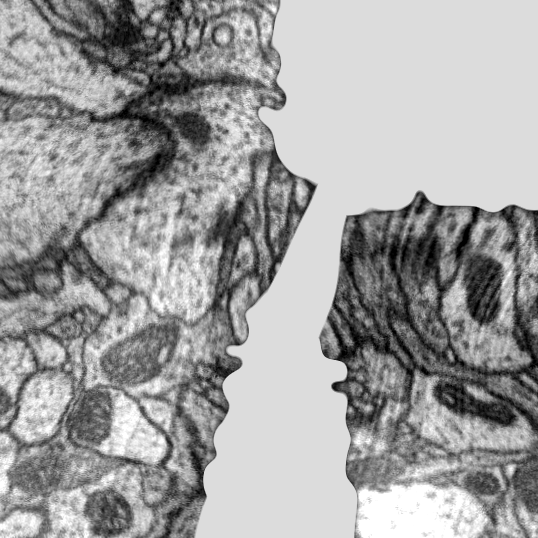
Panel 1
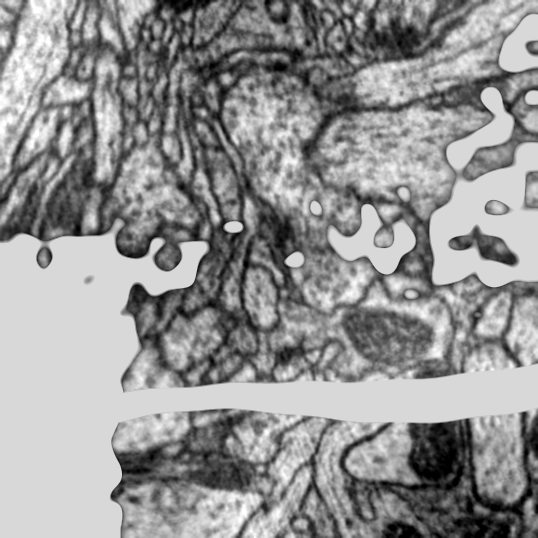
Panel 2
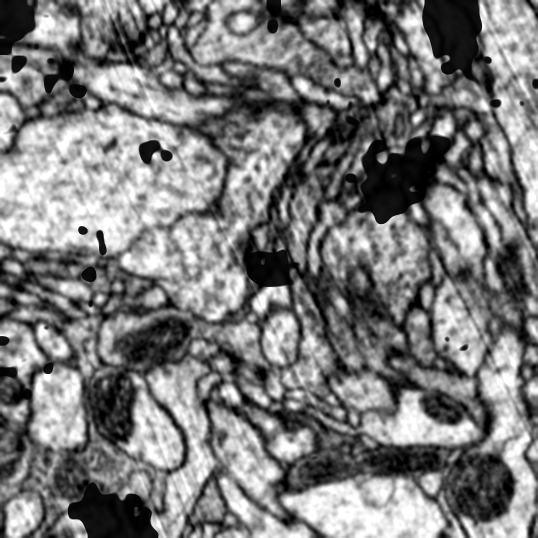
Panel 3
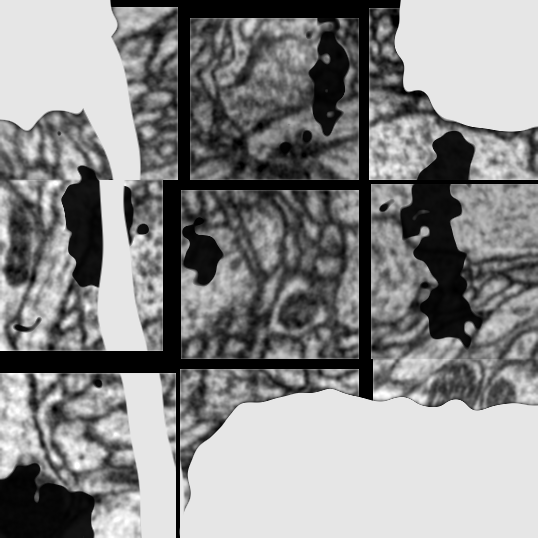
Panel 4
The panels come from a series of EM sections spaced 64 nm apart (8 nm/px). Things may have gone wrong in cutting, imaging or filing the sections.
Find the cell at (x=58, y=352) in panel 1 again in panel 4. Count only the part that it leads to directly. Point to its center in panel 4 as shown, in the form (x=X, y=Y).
(x=518, y=353)

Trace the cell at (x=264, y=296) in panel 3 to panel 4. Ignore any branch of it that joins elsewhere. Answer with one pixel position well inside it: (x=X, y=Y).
(x=294, y=316)

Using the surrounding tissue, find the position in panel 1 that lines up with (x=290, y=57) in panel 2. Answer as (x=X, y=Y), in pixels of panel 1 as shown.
(x=210, y=72)

